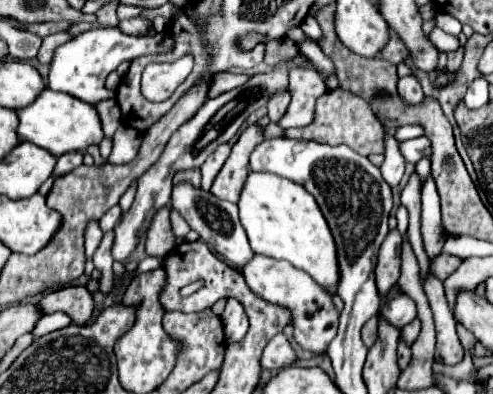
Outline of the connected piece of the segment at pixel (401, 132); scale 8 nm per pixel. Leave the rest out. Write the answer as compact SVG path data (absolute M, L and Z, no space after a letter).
M404 125L404 127L398 127L394 137L398 141L406 141L406 139L414 139L414 137L420 137L422 135L422 127L420 125Z

